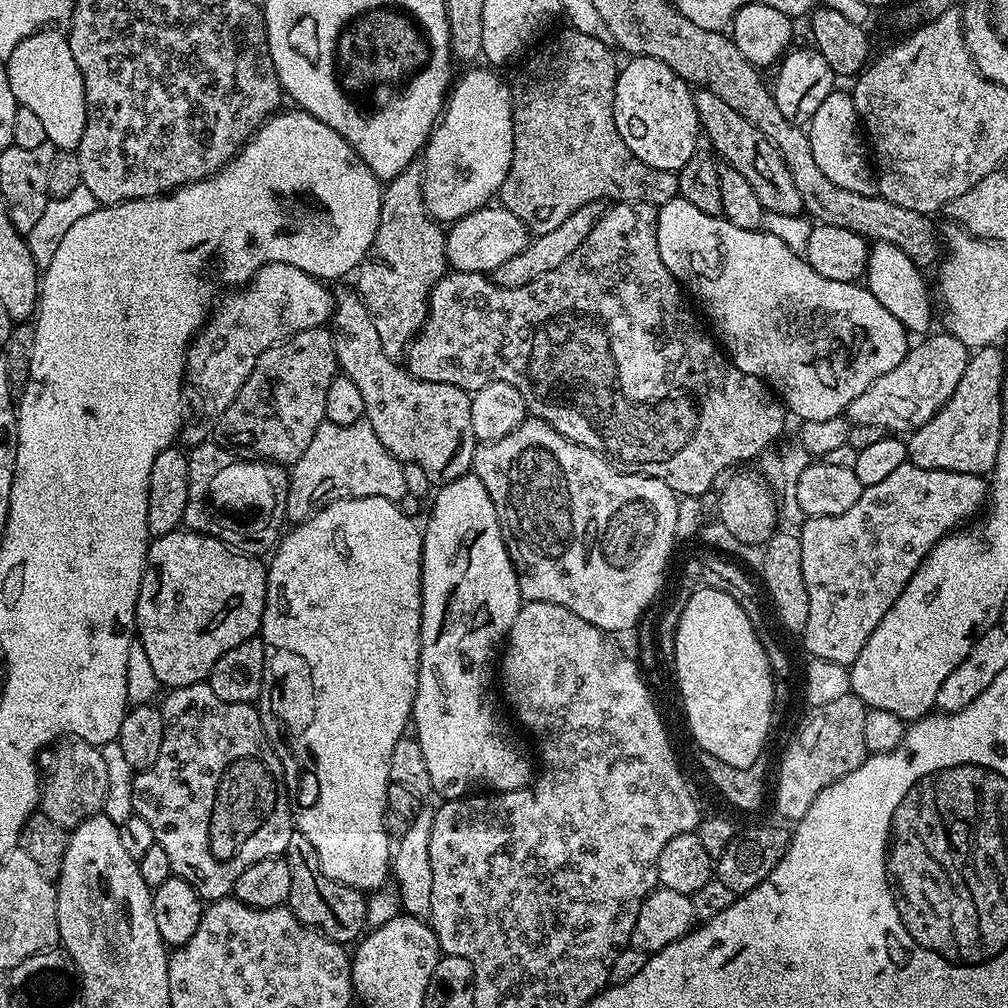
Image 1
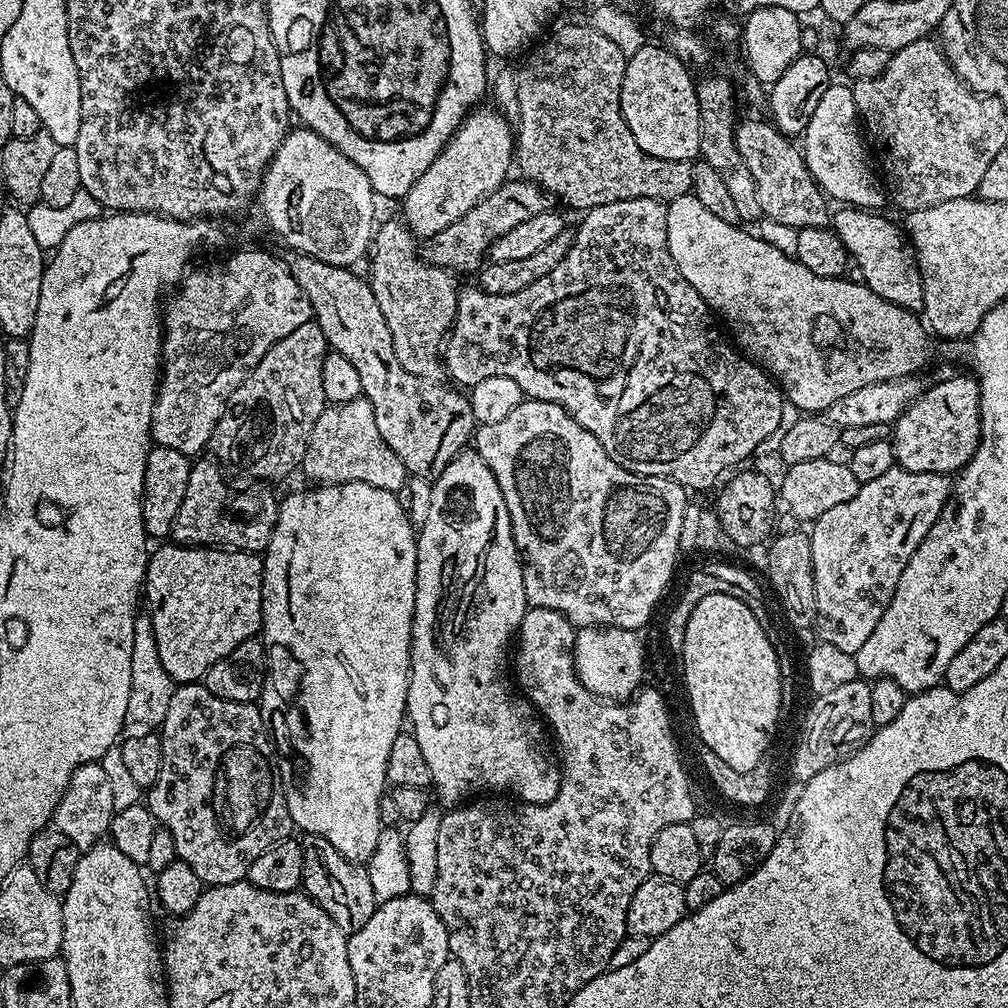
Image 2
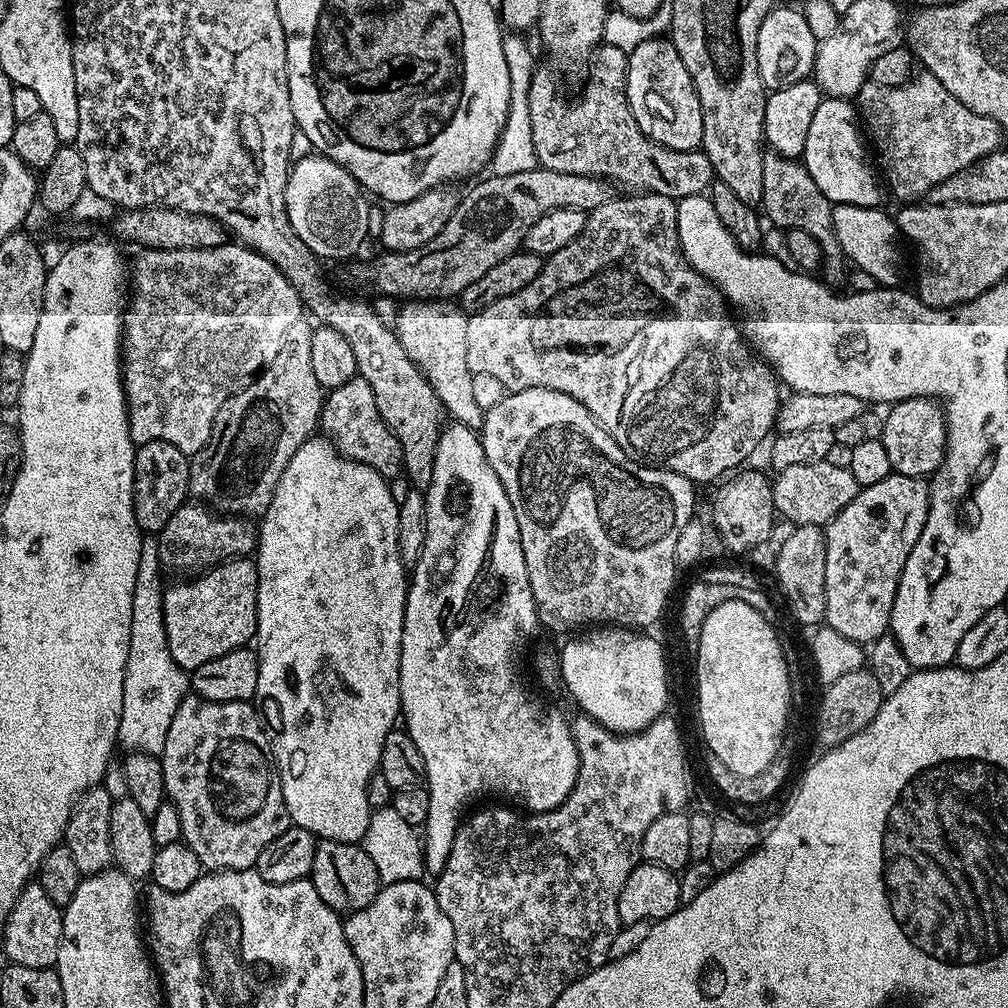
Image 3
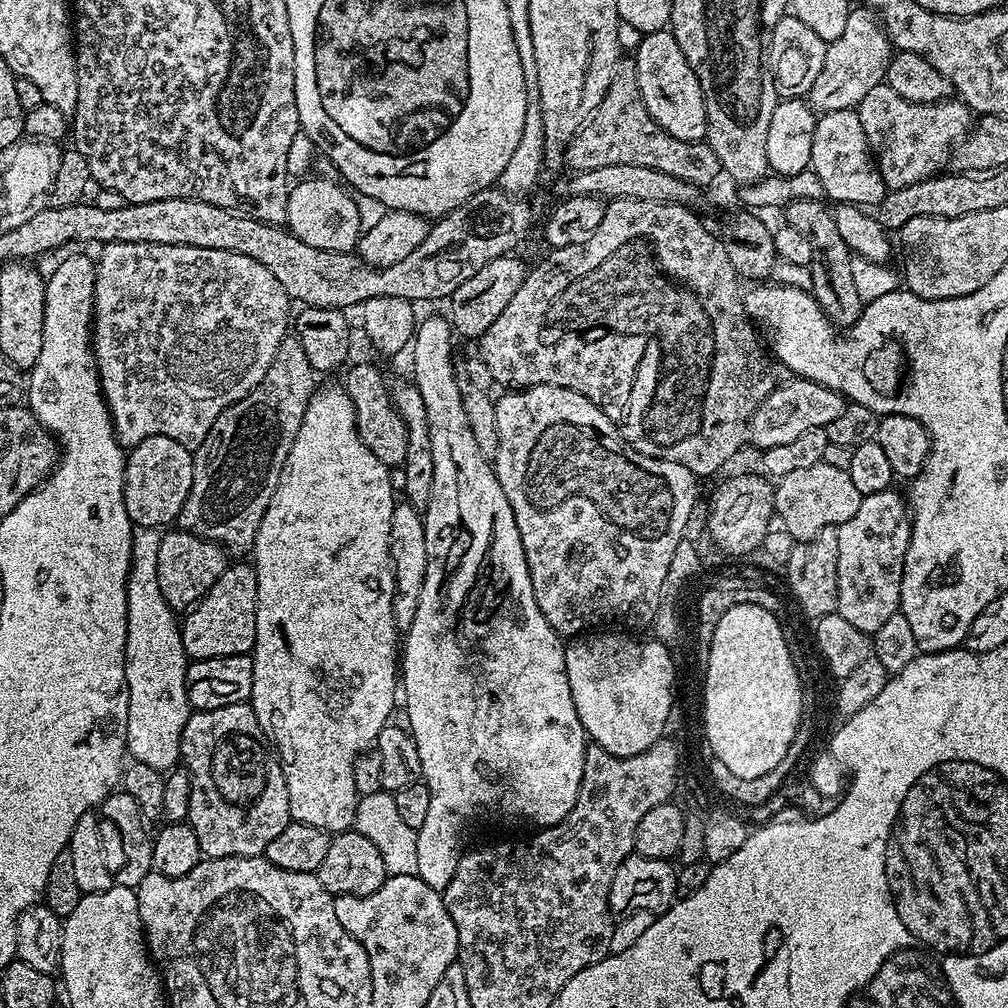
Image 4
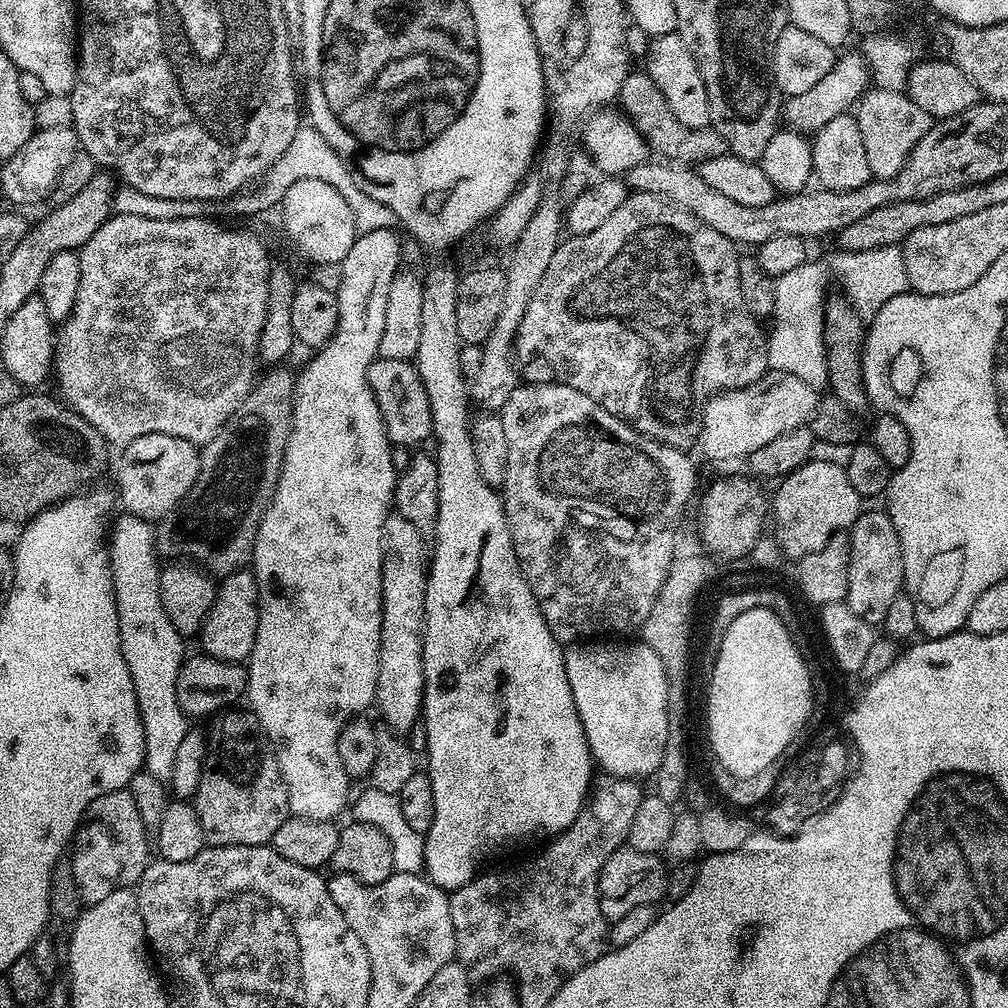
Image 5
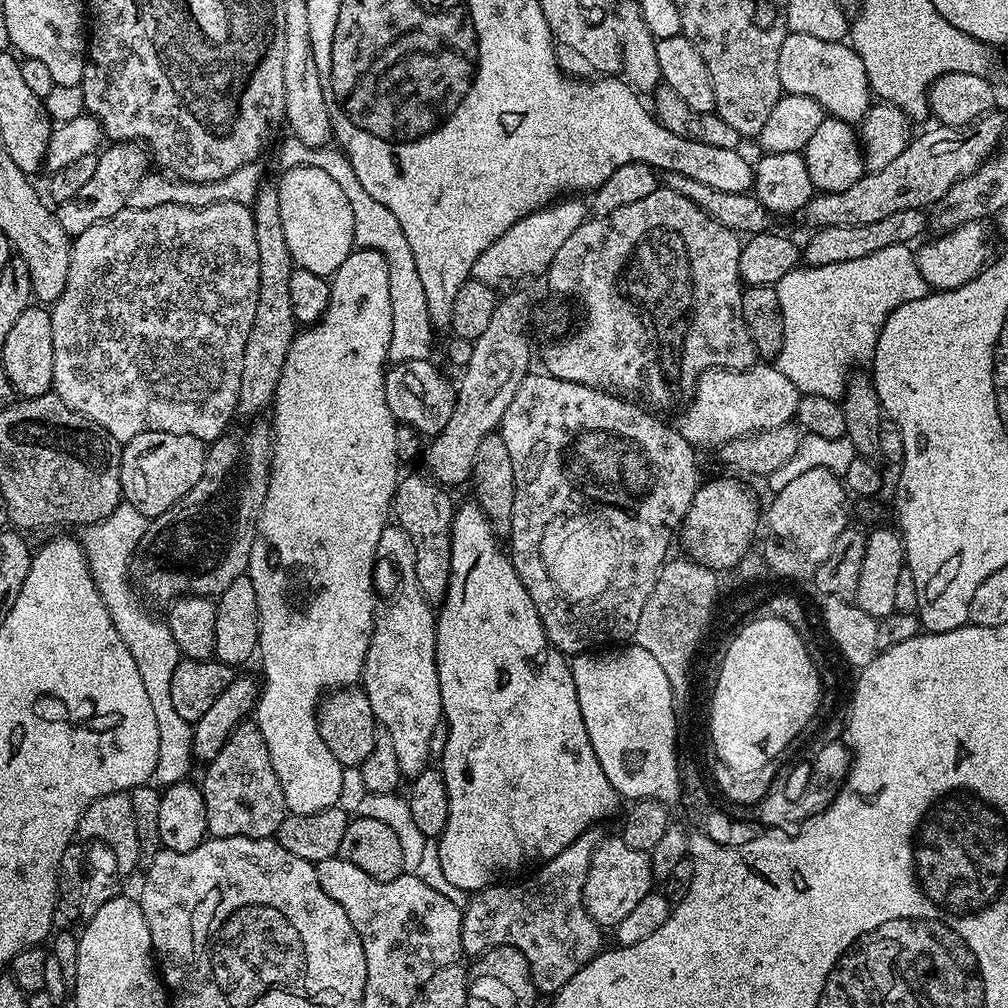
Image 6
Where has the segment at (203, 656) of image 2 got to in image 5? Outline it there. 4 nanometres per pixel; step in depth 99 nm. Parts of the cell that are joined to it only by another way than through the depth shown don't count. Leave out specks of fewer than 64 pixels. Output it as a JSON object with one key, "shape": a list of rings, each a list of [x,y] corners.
{"shape":[[[251,570],[231,572],[223,577],[216,589],[216,597],[206,614],[198,633],[203,655],[219,660],[247,661],[254,650],[258,618],[260,617],[260,595],[256,585],[256,574]]]}

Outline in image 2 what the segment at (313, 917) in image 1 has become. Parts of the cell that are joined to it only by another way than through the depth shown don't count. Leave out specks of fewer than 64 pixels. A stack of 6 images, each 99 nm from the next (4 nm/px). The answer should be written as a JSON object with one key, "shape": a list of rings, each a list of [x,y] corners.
{"shape":[[[305,835],[300,840],[300,845],[303,891],[307,892],[308,897],[314,902],[318,902],[318,906],[322,906],[322,910],[326,910],[326,914],[330,914],[334,922],[338,922],[342,931],[351,934],[362,930],[362,926],[366,926],[366,921],[370,919],[370,914],[374,914],[377,905],[367,867],[338,854],[338,850],[334,850],[334,846],[330,846],[330,842],[326,842],[326,838],[321,836]]]}

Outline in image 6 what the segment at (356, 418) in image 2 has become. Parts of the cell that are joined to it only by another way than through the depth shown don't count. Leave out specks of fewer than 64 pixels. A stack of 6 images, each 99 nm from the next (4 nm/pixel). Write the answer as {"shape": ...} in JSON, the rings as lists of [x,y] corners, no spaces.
{"shape":[[[431,359],[415,360],[392,364],[384,374],[386,402],[392,411],[392,417],[399,423],[408,424],[420,431],[421,437],[435,438],[450,422],[456,405],[456,388],[432,365]]]}

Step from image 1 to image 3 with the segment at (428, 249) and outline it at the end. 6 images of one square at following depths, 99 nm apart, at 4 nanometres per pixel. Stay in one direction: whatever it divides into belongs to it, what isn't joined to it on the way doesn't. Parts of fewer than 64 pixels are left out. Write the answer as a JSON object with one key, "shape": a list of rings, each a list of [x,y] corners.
{"shape":[[[412,298],[399,305],[394,331],[402,350],[430,382],[434,394],[444,404],[453,421],[479,430],[484,425],[485,408],[474,399],[470,362],[466,362],[466,326],[468,316],[463,308],[440,298]]]}

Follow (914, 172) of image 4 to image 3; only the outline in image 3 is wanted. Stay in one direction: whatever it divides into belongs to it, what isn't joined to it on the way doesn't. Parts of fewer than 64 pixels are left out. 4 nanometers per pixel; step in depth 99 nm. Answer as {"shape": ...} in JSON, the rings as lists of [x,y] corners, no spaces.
{"shape":[[[923,70],[917,71],[902,86],[878,86],[871,82],[863,84],[854,100],[858,105],[859,119],[866,129],[867,139],[874,149],[883,183],[887,191],[889,188],[898,199],[904,200],[900,202],[916,202],[927,197],[928,191],[938,186],[938,182],[946,182],[946,178],[979,164],[1002,144],[1002,129],[994,118],[974,114],[974,110],[962,106],[962,102],[958,102],[958,98],[954,98],[954,94],[950,94],[950,90],[946,90],[946,86],[942,86],[942,82],[934,78],[934,74]]]}

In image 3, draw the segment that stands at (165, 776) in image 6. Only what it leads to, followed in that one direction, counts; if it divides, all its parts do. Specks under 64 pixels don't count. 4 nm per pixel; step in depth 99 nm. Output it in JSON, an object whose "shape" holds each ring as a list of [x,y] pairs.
{"shape":[[[148,534],[142,542],[142,558],[138,562],[138,579],[134,582],[134,610],[130,614],[130,650],[124,671],[122,718],[116,739],[125,753],[141,752],[159,756],[166,746],[166,730],[174,722],[174,714],[190,692],[190,676],[170,658],[164,625],[165,573],[160,567],[156,536]]]}

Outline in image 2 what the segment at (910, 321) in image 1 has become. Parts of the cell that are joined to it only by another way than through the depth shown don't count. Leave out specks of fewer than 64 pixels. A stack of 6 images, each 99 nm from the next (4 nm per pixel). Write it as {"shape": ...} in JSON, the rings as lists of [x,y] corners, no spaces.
{"shape":[[[842,206],[833,213],[831,225],[839,240],[862,274],[861,279],[868,288],[874,290],[884,301],[894,302],[918,314],[924,309],[924,291],[922,290],[920,267],[911,241],[905,238],[903,231],[881,213],[851,206]]]}

